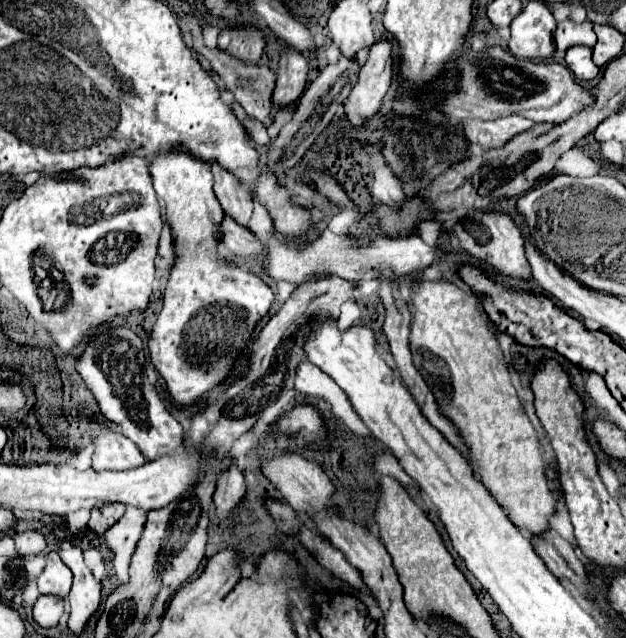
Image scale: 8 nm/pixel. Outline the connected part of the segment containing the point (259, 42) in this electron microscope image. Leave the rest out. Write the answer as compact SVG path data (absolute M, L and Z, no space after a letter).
M225 28L219 34L217 48L243 62L255 62L261 58L261 52L265 48L265 38L255 28Z

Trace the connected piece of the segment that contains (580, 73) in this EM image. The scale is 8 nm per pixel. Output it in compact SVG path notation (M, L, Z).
M575 46L569 48L565 54L565 62L567 68L571 68L571 72L575 74L577 80L595 80L599 74L599 66L591 60L591 48L587 46Z

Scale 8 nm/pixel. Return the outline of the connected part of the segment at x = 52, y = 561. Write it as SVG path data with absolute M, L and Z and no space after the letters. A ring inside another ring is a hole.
M55 550L49 552L47 566L37 580L39 592L67 598L67 592L71 590L71 582L73 582L73 572L63 564L63 560L59 558L59 554Z

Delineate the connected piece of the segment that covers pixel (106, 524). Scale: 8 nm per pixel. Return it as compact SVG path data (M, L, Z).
M101 504L91 510L91 520L89 520L89 530L95 534L103 534L107 528L111 528L121 516L125 514L123 504Z

